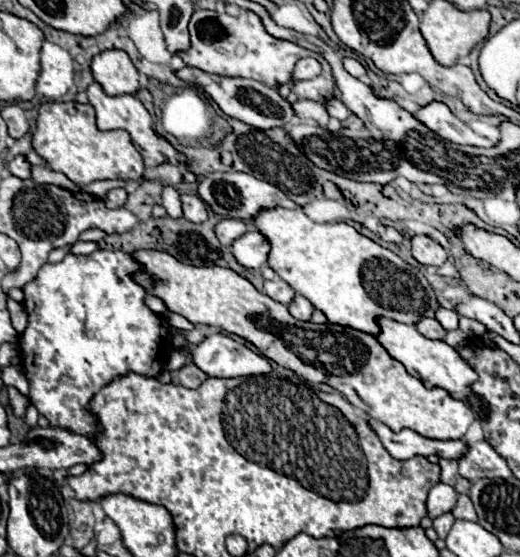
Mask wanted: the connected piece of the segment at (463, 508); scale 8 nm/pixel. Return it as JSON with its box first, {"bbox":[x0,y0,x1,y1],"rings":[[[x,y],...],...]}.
{"bbox":[452,495,478,521],"rings":[[[460,495],[458,497],[458,503],[456,503],[456,507],[452,509],[452,515],[456,517],[456,519],[466,519],[466,521],[476,521],[478,517],[476,517],[476,511],[474,511],[474,507],[472,507],[472,501],[468,499],[468,495]]]}

